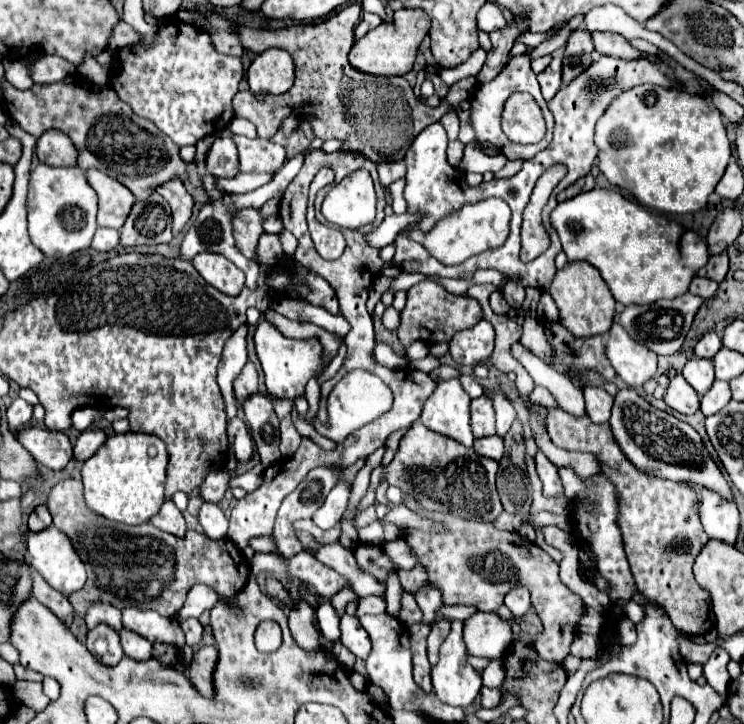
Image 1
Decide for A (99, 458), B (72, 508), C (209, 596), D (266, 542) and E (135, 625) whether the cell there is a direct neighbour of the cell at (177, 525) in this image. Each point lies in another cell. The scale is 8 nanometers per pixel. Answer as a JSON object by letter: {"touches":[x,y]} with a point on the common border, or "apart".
{"A":{"touches":[158,511]},"B":{"touches":[167,531]},"C":"apart","D":"apart","E":"apart"}

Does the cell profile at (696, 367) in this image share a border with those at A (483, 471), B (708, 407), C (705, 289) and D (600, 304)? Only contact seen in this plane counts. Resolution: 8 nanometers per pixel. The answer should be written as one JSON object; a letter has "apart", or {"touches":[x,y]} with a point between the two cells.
{"A":"apart","B":{"touches":[708,389]},"C":"apart","D":"apart"}

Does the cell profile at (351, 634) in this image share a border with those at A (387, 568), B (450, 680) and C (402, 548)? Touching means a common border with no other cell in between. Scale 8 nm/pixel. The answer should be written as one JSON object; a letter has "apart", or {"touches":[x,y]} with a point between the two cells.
{"A":"apart","B":"apart","C":"apart"}

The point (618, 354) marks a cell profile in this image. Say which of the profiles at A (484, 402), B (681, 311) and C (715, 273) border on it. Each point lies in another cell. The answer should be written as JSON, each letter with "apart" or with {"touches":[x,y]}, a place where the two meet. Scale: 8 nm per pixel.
{"A":"apart","B":{"touches":[636,341]},"C":"apart"}

